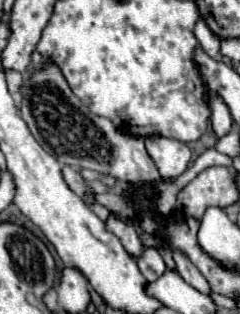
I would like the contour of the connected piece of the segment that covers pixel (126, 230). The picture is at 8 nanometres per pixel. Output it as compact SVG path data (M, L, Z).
M111 213L109 221L107 221L107 229L113 231L113 233L121 239L123 247L125 247L133 257L139 257L139 255L141 255L141 237L139 237L137 229L135 229L131 223L127 223L125 219L121 219L121 217L117 217L117 215Z

